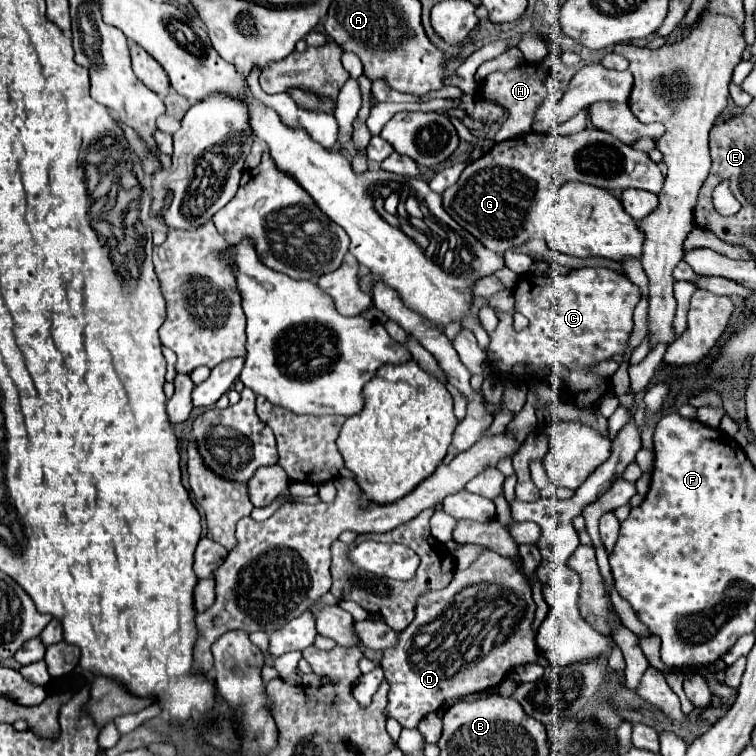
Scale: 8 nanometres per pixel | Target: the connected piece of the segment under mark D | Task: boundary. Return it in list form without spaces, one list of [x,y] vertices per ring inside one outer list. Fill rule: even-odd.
[[[483,551],[479,561],[475,561],[469,569],[455,571],[445,589],[421,595],[415,607],[413,623],[401,631],[395,647],[385,649],[385,657],[381,661],[385,679],[389,683],[387,715],[397,719],[403,727],[413,729],[425,715],[439,711],[447,699],[497,687],[513,669],[525,663],[537,663],[539,649],[535,643],[535,631],[531,627],[535,609],[537,605],[533,601],[531,585],[523,573],[519,573],[517,563],[511,559],[503,561],[503,557],[495,557],[493,551]]]

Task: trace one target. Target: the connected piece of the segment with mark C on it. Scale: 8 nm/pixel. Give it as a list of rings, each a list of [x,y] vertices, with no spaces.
[[[597,267],[597,269],[575,269],[569,275],[557,275],[556,273],[550,276],[538,276],[533,274],[531,277],[521,279],[515,285],[513,297],[515,297],[515,311],[523,313],[529,319],[529,325],[517,333],[513,329],[511,313],[497,311],[499,325],[491,333],[491,343],[489,343],[489,349],[499,359],[499,363],[495,363],[497,371],[507,375],[515,363],[531,363],[537,367],[549,365],[551,373],[553,373],[553,369],[567,367],[569,377],[565,381],[565,385],[567,385],[565,393],[577,393],[577,391],[591,389],[601,383],[601,381],[585,381],[585,367],[589,367],[595,361],[609,359],[615,353],[621,355],[625,351],[627,339],[633,329],[633,311],[635,311],[637,303],[641,301],[641,291],[623,273],[607,269],[607,267]]]

